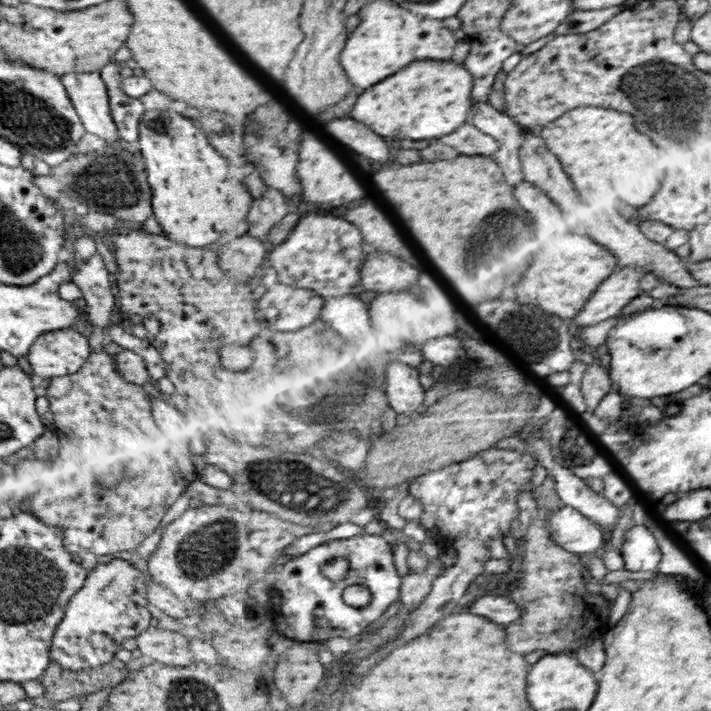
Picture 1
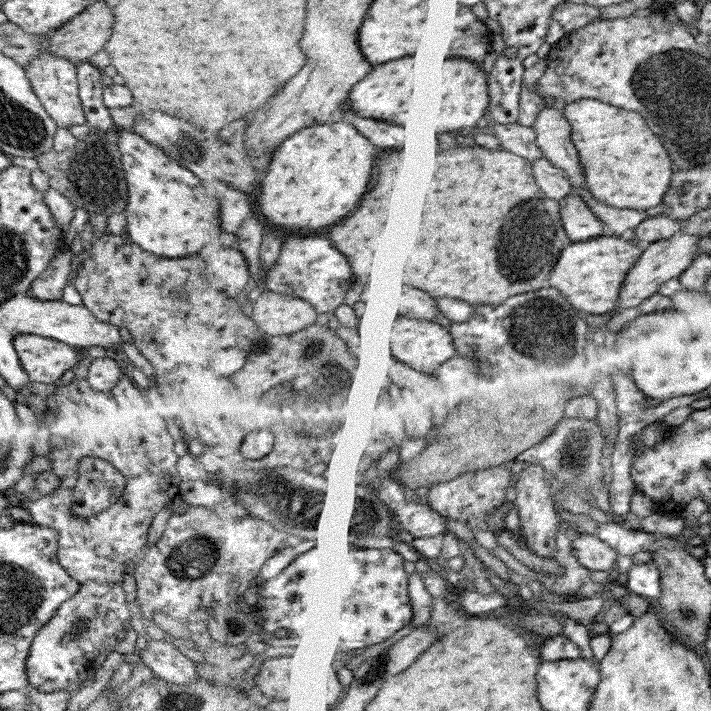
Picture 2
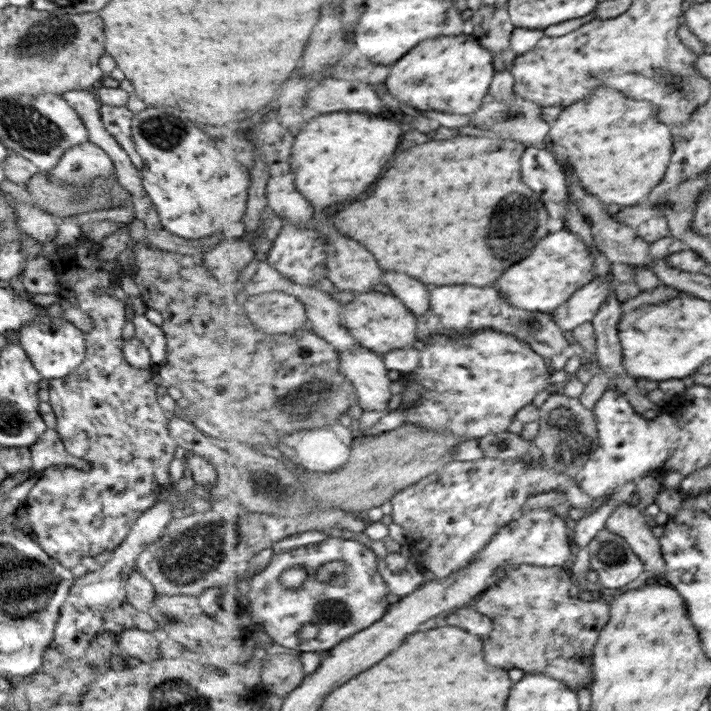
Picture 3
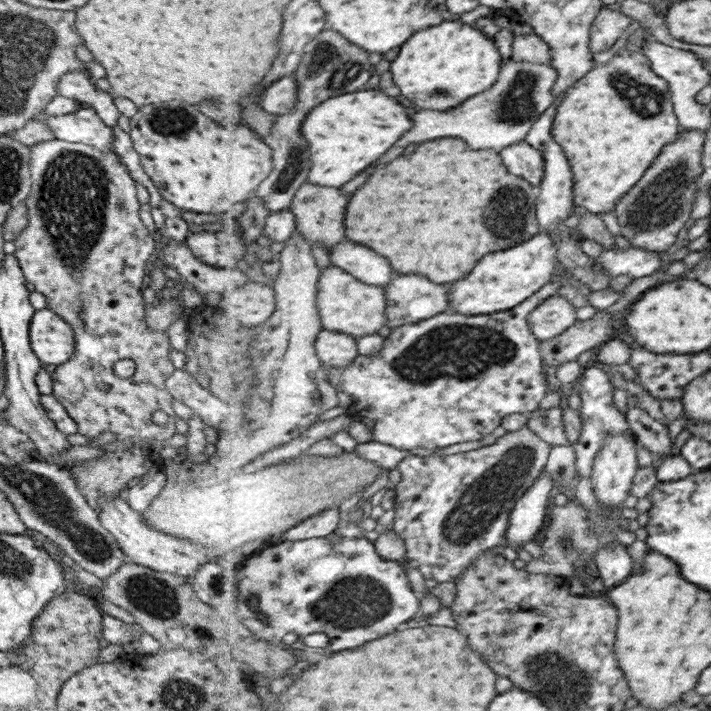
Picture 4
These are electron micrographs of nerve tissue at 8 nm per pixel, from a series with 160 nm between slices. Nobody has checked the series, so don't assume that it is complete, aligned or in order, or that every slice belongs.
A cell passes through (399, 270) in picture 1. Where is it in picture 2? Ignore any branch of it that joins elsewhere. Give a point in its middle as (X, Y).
(410, 302)

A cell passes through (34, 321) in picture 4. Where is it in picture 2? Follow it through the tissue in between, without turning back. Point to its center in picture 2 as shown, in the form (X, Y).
(44, 361)

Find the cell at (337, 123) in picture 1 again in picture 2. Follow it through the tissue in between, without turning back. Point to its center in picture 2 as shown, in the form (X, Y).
(384, 135)

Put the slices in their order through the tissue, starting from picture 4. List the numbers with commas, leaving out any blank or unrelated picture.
4, 3, 1, 2

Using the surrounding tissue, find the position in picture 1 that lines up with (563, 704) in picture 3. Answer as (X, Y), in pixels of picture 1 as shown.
(577, 693)

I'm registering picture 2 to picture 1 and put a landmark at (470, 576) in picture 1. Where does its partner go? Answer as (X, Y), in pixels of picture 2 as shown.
(477, 586)

